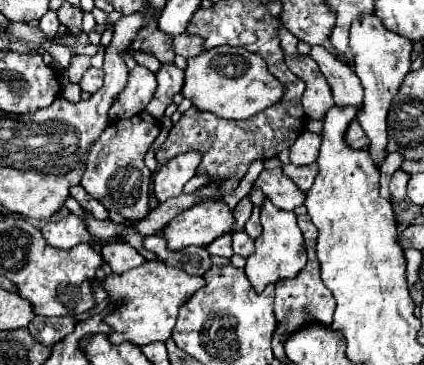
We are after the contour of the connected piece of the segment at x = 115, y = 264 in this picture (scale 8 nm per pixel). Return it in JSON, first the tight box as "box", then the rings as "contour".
{"box":[102,241,146,273],"contour":[[[114,241],[102,247],[104,261],[112,267],[114,273],[126,273],[134,267],[140,267],[146,259],[126,241]]]}

